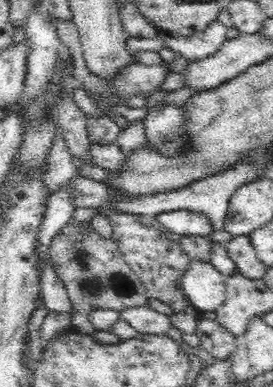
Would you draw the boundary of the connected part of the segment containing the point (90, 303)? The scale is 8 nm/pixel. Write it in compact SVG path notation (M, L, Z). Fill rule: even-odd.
M73 218L53 237L48 248L47 266L53 266L61 285L65 287L72 303L70 327L82 334L89 334L88 315L93 309L123 309L147 306L147 292L142 281L125 263L113 239L101 237L89 222L77 222ZM87 224L87 229L80 227Z

